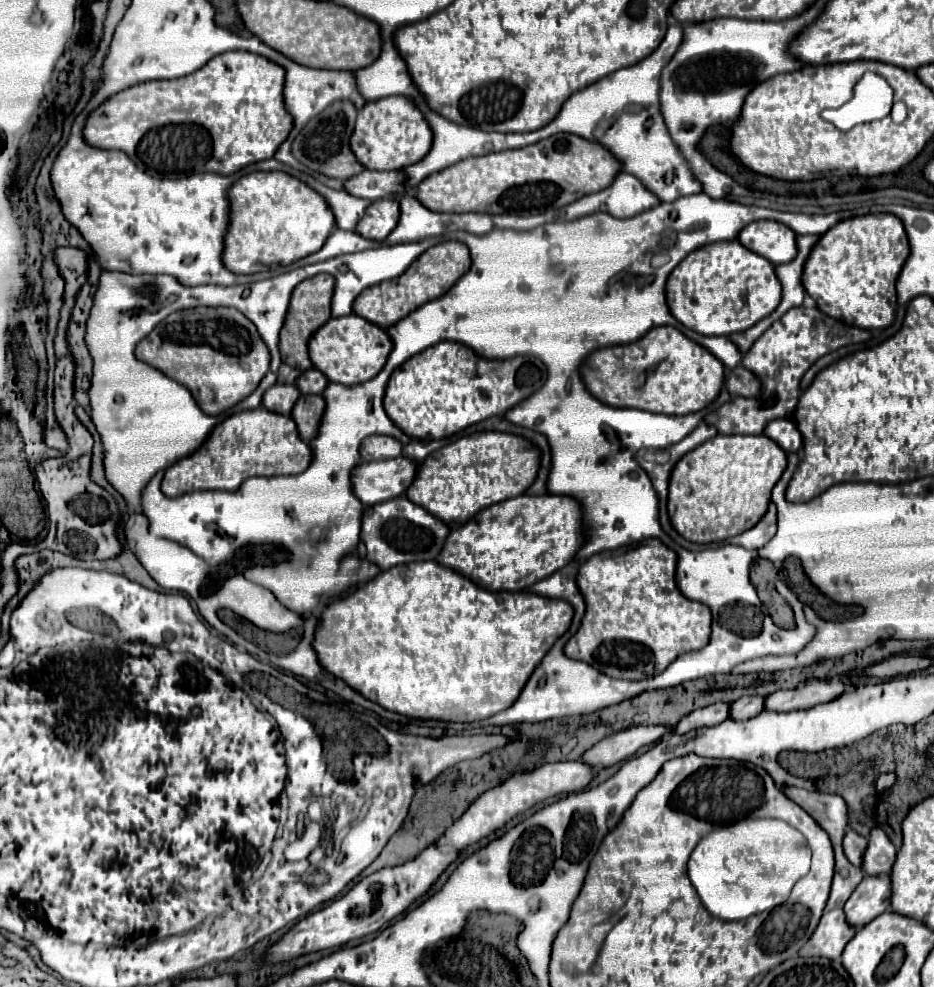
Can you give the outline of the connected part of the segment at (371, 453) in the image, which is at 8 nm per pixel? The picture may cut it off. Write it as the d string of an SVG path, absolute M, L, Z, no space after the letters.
M371 435L371 437L363 439L359 453L361 453L363 461L379 461L379 459L399 457L401 449L403 449L403 445L389 435Z

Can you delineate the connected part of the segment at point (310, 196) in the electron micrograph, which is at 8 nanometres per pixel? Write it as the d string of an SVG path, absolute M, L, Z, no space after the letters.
M253 171L229 187L229 227L223 265L235 275L289 265L323 247L335 227L327 201L299 179L281 171Z

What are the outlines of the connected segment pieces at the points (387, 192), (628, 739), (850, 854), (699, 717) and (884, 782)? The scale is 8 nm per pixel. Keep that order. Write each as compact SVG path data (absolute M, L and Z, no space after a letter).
M361 171L359 175L347 179L343 183L343 189L353 195L353 197L361 197L361 199L383 199L383 197L391 197L395 193L403 193L403 171L389 171L389 173L373 173L373 171Z
M635 725L627 727L623 731L611 733L603 737L597 745L587 749L583 753L583 763L597 769L601 767L613 767L615 763L631 757L637 749L643 745L655 743L659 737L667 735L671 729L661 727L661 725Z
M853 829L845 831L843 849L845 849L845 857L849 859L849 863L859 867L859 863L861 863L861 849L865 849L865 837L857 835Z
M713 703L707 705L703 709L697 709L693 713L689 713L687 717L683 717L675 727L673 733L689 733L693 729L701 729L701 727L713 727L719 725L721 721L725 721L729 717L729 705L727 703Z
M893 772L879 775L876 781L876 792L883 793L885 790L891 788L896 782L896 775Z

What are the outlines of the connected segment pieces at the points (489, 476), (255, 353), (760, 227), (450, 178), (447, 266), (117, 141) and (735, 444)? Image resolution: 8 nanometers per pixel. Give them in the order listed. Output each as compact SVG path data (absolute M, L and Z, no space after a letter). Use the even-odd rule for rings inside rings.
M483 431L461 437L453 441L453 445L449 443L433 451L417 465L415 479L405 495L411 503L423 507L433 517L449 525L449 529L457 529L469 521L469 517L475 517L481 509L509 497L523 495L525 489L535 481L537 469L539 449L533 443L509 433ZM465 469L469 469L469 479L463 475Z
M195 307L171 313L137 345L135 355L185 385L207 415L219 415L253 393L271 361L255 325L241 311L229 307Z
M753 221L741 229L737 241L773 265L789 263L797 255L793 231L777 221Z
M559 133L535 145L513 149L513 151L499 151L489 153L483 157L469 157L467 161L459 161L453 167L437 171L423 179L417 187L417 199L441 213L489 213L489 215L537 215L545 211L557 211L585 195L597 193L619 173L619 163L615 157L609 157L609 151L599 147L597 143L589 143L577 135Z
M445 241L445 243L433 245L425 253L421 253L421 257L417 257L403 275L397 277L397 289L395 289L395 279L367 287L355 299L353 313L371 321L381 329L387 329L395 325L399 319L403 319L405 315L409 315L413 309L425 305L431 299L445 295L455 285L455 281L469 271L469 267L471 267L471 257L469 257L467 245L457 241Z
M229 51L229 53L221 53L215 55L211 61L207 61L201 69L197 69L191 75L185 75L181 79L163 79L163 81L147 81L147 83L139 83L133 85L129 89L123 89L121 93L109 97L105 103L101 103L97 109L93 109L85 121L83 127L83 137L85 143L93 145L93 147L101 147L101 149L119 149L123 153L127 153L137 165L157 171L157 175L161 177L185 177L185 175L193 175L193 173L203 173L203 171L211 171L211 173L219 173L219 175L233 175L239 169L247 167L249 163L257 163L263 159L271 159L275 155L275 151L279 149L279 145L287 139L291 127L293 127L293 119L291 115L285 111L283 105L283 81L285 81L285 71L283 67L279 67L277 63L261 57L261 55L253 55L249 51Z
M765 434L715 435L685 453L673 467L667 501L671 525L693 543L723 541L755 527L765 515L771 489L785 467L785 451Z

